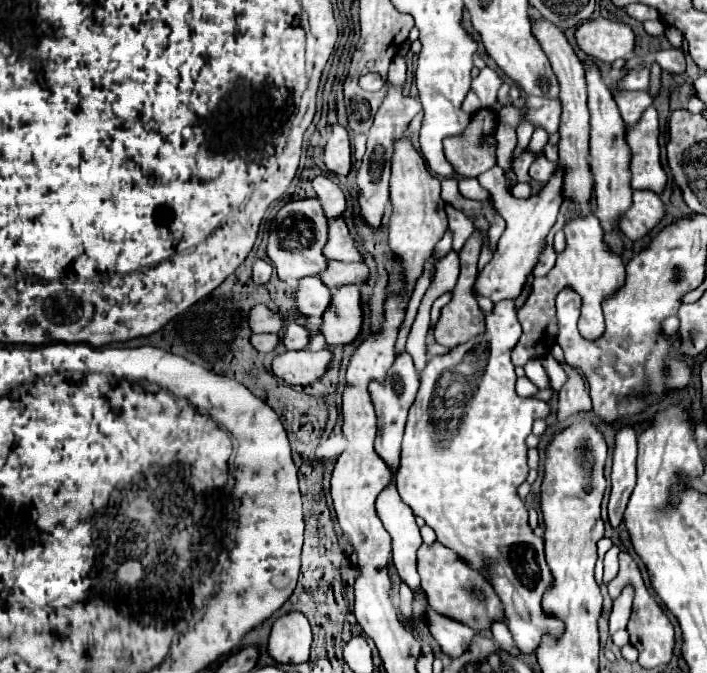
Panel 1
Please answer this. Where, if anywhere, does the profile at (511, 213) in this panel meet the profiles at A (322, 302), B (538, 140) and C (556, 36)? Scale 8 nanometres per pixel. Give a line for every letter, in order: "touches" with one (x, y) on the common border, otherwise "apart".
A: apart
B: apart
C: touches (564, 179)

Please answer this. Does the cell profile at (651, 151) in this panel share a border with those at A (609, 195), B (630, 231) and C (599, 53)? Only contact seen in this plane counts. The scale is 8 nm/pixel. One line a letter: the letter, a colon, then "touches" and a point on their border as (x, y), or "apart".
A: touches (629, 156)
B: touches (646, 189)
C: apart

